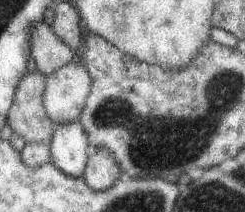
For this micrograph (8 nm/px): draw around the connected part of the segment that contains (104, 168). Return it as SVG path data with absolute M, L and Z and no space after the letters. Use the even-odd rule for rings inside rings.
M90 149L89 160L83 173L85 184L95 192L110 189L120 177L121 171L112 158L102 150Z

